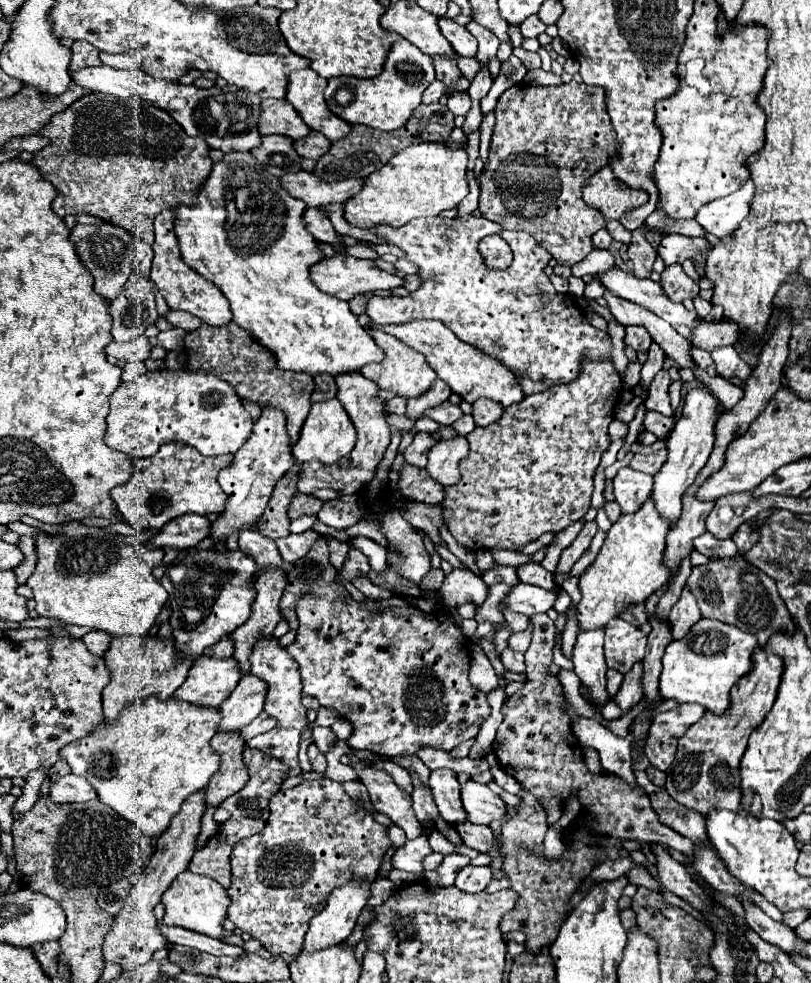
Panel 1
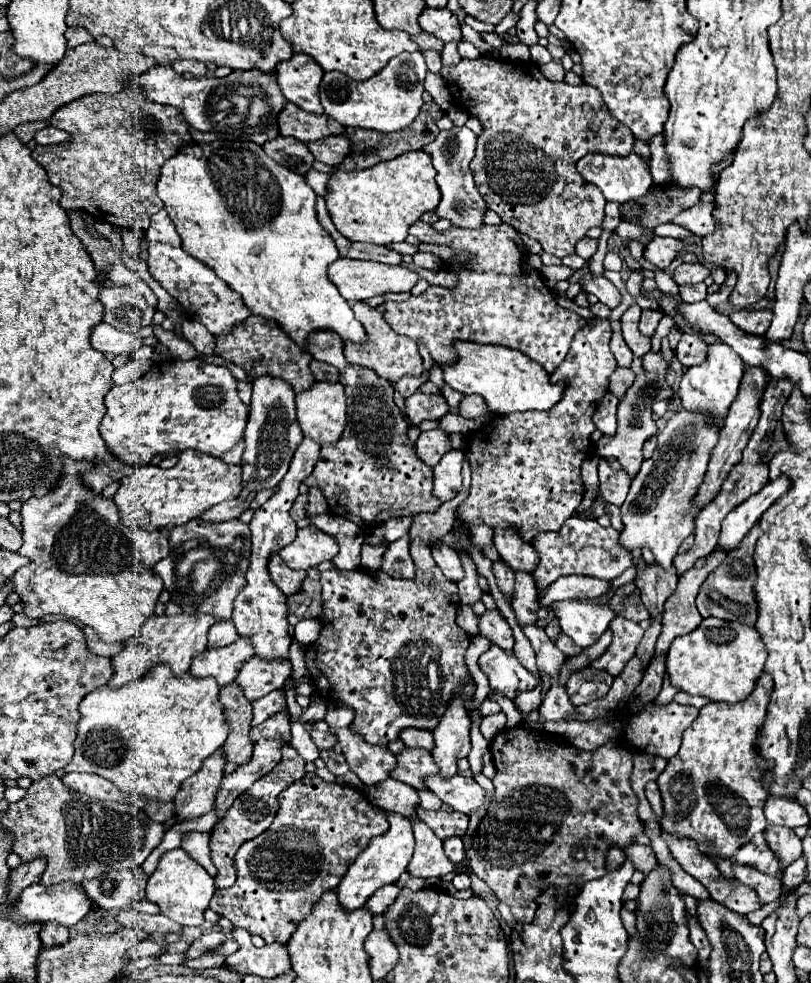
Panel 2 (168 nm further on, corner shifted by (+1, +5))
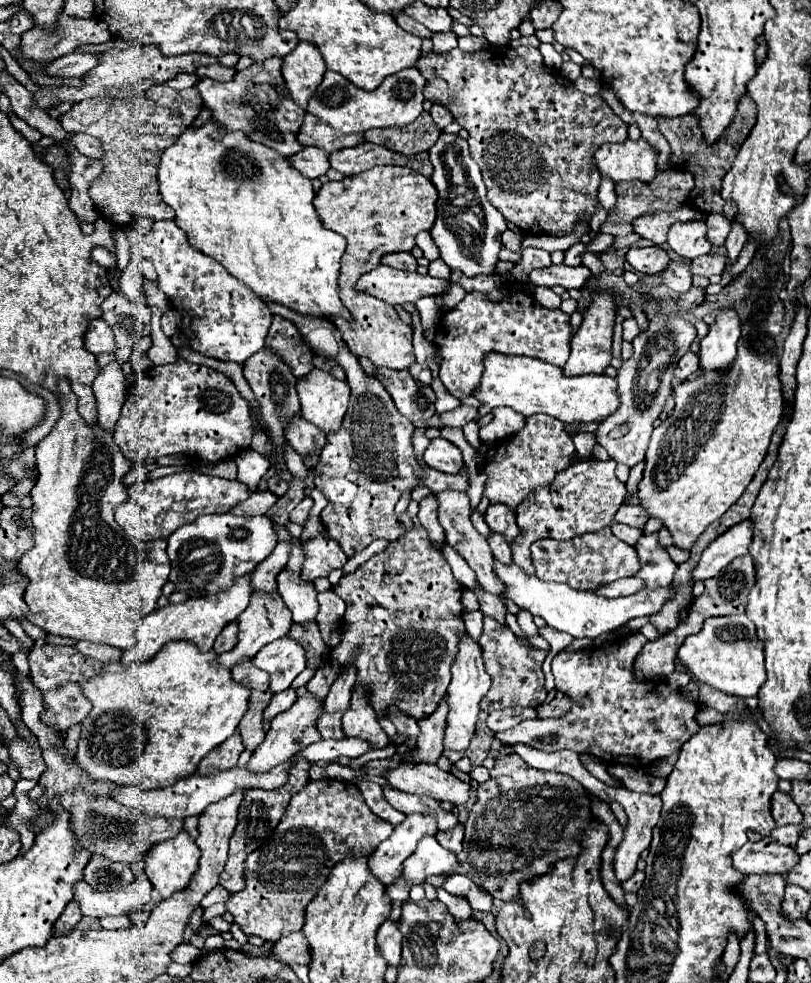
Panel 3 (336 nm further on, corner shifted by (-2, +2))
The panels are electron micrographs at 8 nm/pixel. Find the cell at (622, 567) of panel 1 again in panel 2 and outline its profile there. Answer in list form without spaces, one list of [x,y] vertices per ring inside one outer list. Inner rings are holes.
[[[679,408],[667,420],[665,428],[657,434],[657,448],[653,456],[641,464],[641,470],[633,478],[627,500],[621,506],[625,530],[621,532],[619,542],[627,550],[649,546],[657,564],[671,568],[677,548],[689,534],[695,532],[699,508],[693,506],[693,496],[697,496],[717,440],[719,430],[707,428],[707,420],[703,420],[703,416],[685,412],[685,408]]]

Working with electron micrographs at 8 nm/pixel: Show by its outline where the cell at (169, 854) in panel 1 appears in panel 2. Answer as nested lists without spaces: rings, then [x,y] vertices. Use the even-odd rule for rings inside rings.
[[[219,748],[219,752],[213,752],[203,762],[203,768],[199,768],[195,776],[189,776],[183,782],[179,796],[175,796],[177,820],[195,818],[213,810],[213,800],[219,790],[225,764],[227,760],[223,760],[223,748]]]

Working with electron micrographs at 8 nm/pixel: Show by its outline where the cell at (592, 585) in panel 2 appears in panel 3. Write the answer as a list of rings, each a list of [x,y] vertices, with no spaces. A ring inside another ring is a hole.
[[[626,577],[626,579],[618,579],[612,583],[600,585],[598,589],[594,589],[594,593],[600,597],[624,597],[624,595],[632,595],[640,589],[642,589],[642,581],[638,577]]]

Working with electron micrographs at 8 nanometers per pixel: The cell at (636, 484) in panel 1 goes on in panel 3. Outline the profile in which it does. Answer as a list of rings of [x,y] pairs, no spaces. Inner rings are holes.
[[[652,301],[644,307],[644,313],[650,319],[648,331],[640,333],[632,345],[634,355],[632,359],[624,361],[624,365],[618,369],[618,397],[620,407],[598,427],[598,443],[608,451],[608,455],[628,467],[634,467],[638,461],[646,457],[646,449],[650,443],[650,435],[654,431],[652,423],[662,413],[668,397],[672,395],[672,379],[674,379],[674,357],[666,357],[664,347],[680,347],[680,357],[690,349],[696,327],[692,327],[686,319],[680,317],[680,313],[660,315],[658,305]]]

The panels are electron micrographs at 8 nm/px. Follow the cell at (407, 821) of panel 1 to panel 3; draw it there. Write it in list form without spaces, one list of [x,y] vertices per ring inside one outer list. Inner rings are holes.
[[[352,691],[352,707],[342,717],[342,731],[346,737],[358,737],[370,743],[372,749],[384,749],[388,745],[388,735],[382,731],[374,709],[368,705],[366,691]]]

